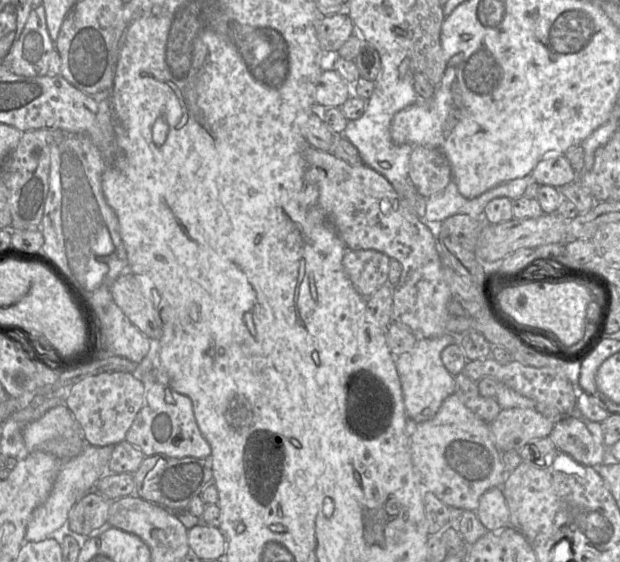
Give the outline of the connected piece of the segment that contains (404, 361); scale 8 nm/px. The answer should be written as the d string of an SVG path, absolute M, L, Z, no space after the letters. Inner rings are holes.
M450 333L439 337L418 339L410 352L396 357L407 416L414 423L432 419L443 401L455 393L455 378L445 368L441 360L441 352L457 341L458 337Z

